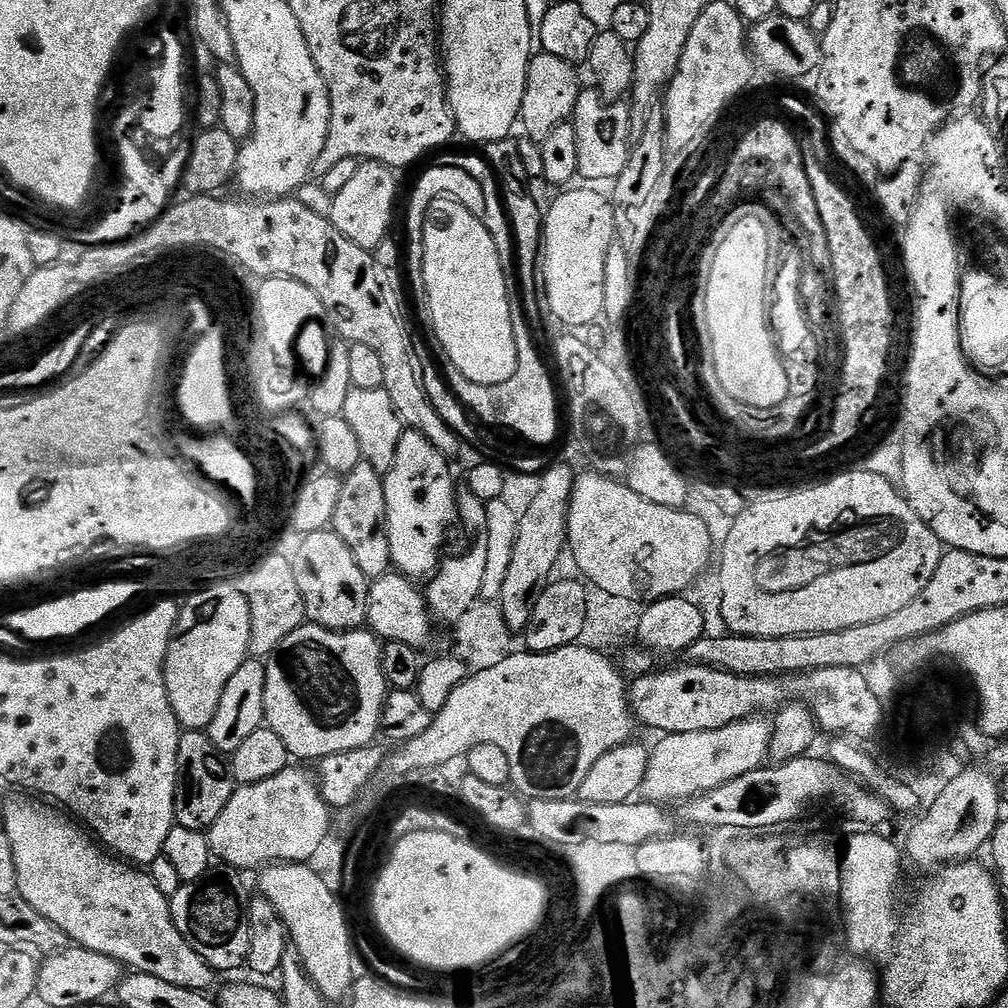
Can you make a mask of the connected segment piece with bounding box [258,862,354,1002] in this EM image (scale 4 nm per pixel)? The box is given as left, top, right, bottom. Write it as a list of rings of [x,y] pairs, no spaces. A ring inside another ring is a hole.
[[[307,863],[269,864],[259,873],[259,895],[274,902],[274,908],[288,927],[288,938],[304,972],[318,986],[325,1000],[343,1001],[352,991],[354,948],[348,937],[344,908],[336,901],[337,893],[318,878]],[[344,996],[344,997],[343,997]]]

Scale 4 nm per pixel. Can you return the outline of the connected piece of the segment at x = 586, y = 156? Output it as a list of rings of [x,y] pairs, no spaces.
[[[585,87],[581,91],[576,109],[572,112],[570,121],[574,126],[574,134],[578,134],[578,173],[581,177],[585,176],[585,181],[607,180],[613,182],[626,170],[628,156],[632,153],[634,137],[632,134],[632,114],[629,105],[624,102],[609,102],[601,96],[595,87]]]

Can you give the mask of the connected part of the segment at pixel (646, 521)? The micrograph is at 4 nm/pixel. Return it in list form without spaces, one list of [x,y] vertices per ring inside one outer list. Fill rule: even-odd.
[[[580,472],[576,478],[576,484],[572,488],[572,497],[568,503],[568,538],[566,541],[567,551],[572,552],[572,560],[576,563],[576,568],[581,572],[579,575],[583,577],[589,585],[600,587],[606,590],[609,594],[614,594],[615,597],[625,597],[634,599],[642,605],[650,605],[656,600],[666,599],[669,596],[679,596],[687,593],[687,588],[703,574],[708,568],[708,563],[713,563],[714,543],[711,538],[710,530],[703,524],[702,518],[696,516],[689,510],[681,510],[678,508],[667,508],[666,506],[658,506],[654,502],[646,502],[646,498],[642,498],[642,494],[634,494],[634,490],[629,488],[627,483],[616,480],[611,480],[608,476],[603,476],[600,472]]]

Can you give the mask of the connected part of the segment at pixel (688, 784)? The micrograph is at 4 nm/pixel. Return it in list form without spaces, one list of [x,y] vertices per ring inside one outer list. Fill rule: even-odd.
[[[764,718],[739,720],[737,724],[722,726],[718,730],[668,734],[650,751],[650,766],[646,766],[646,778],[642,789],[643,799],[649,802],[683,802],[703,792],[714,790],[750,770],[765,767],[769,759],[768,747],[773,725]]]

